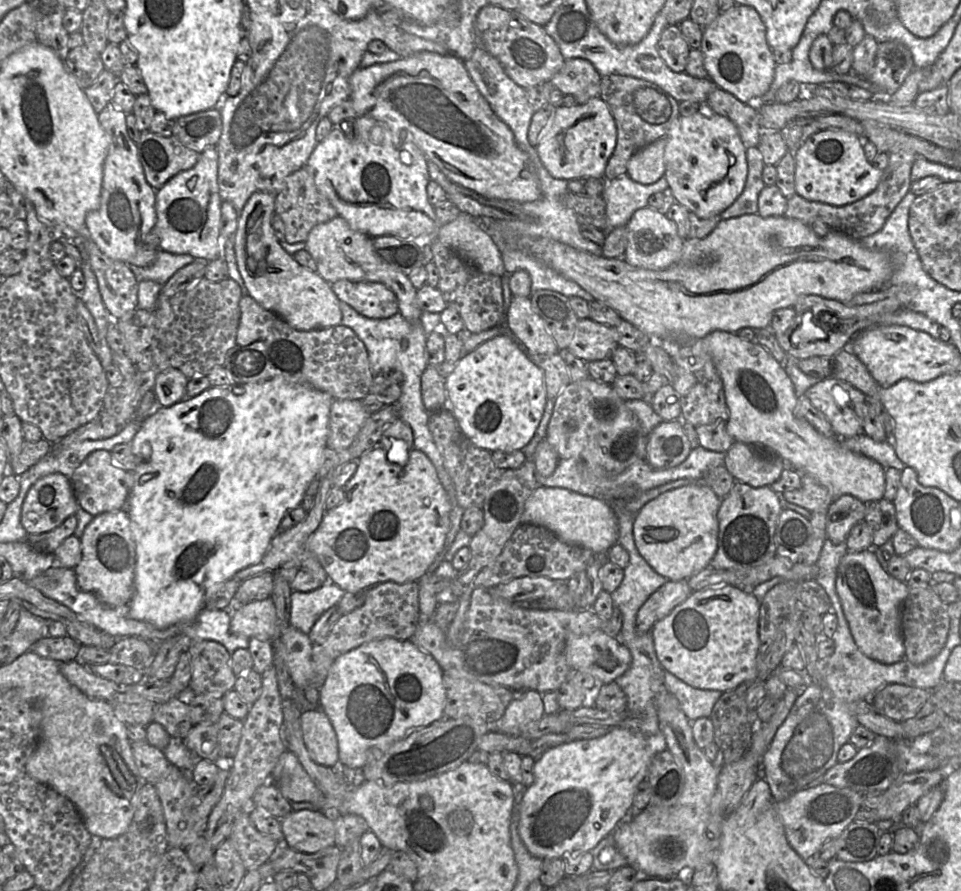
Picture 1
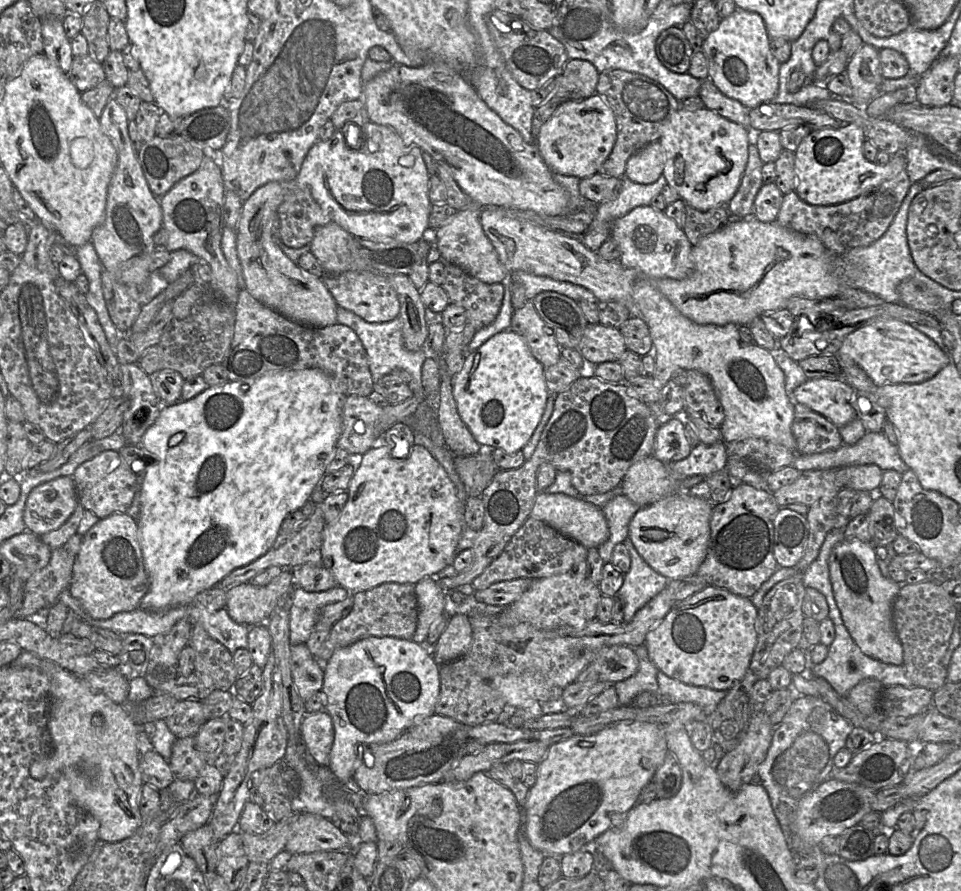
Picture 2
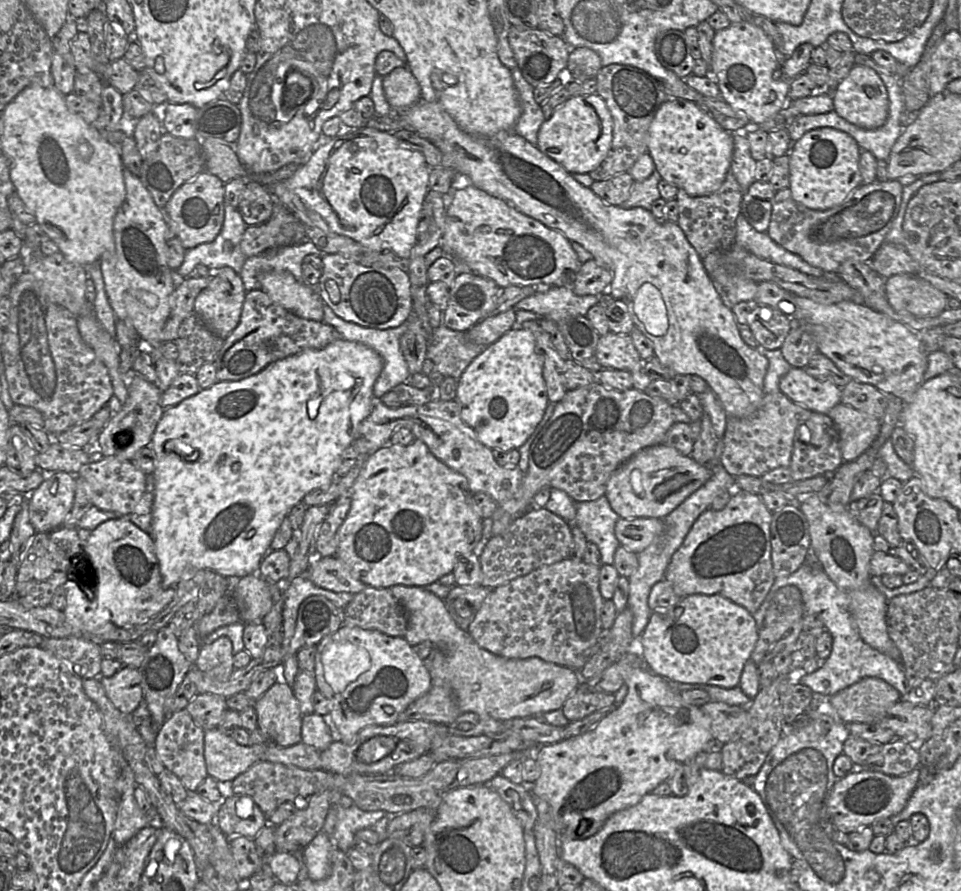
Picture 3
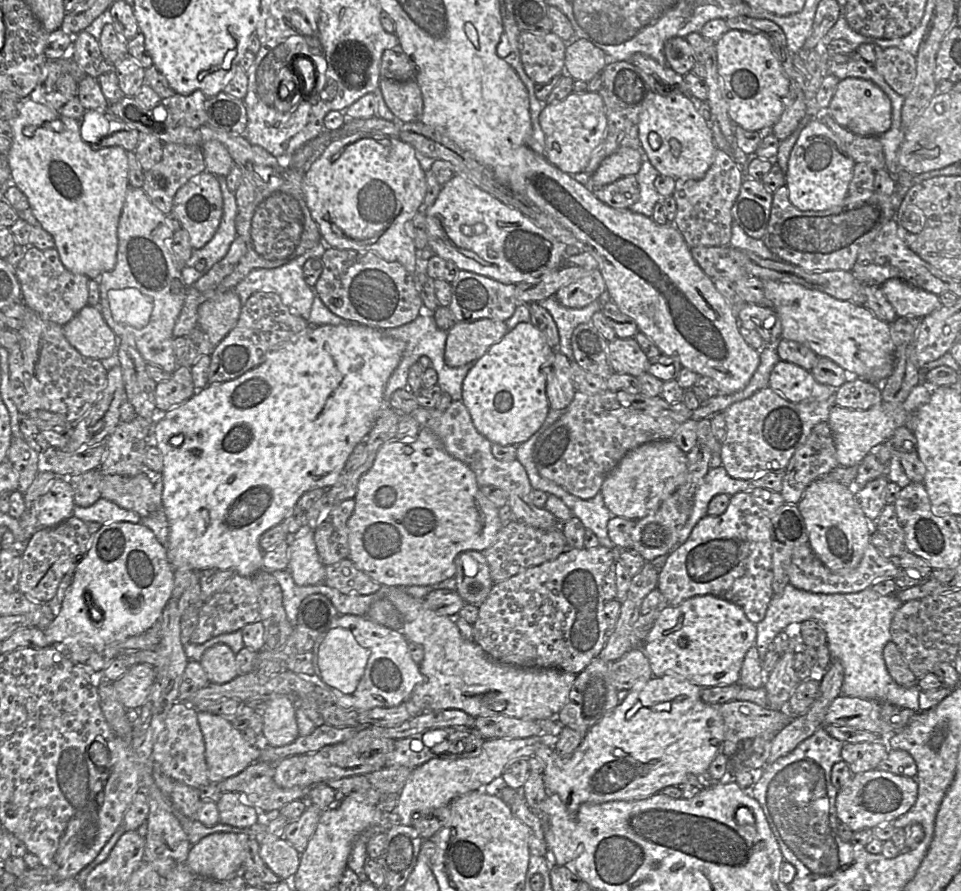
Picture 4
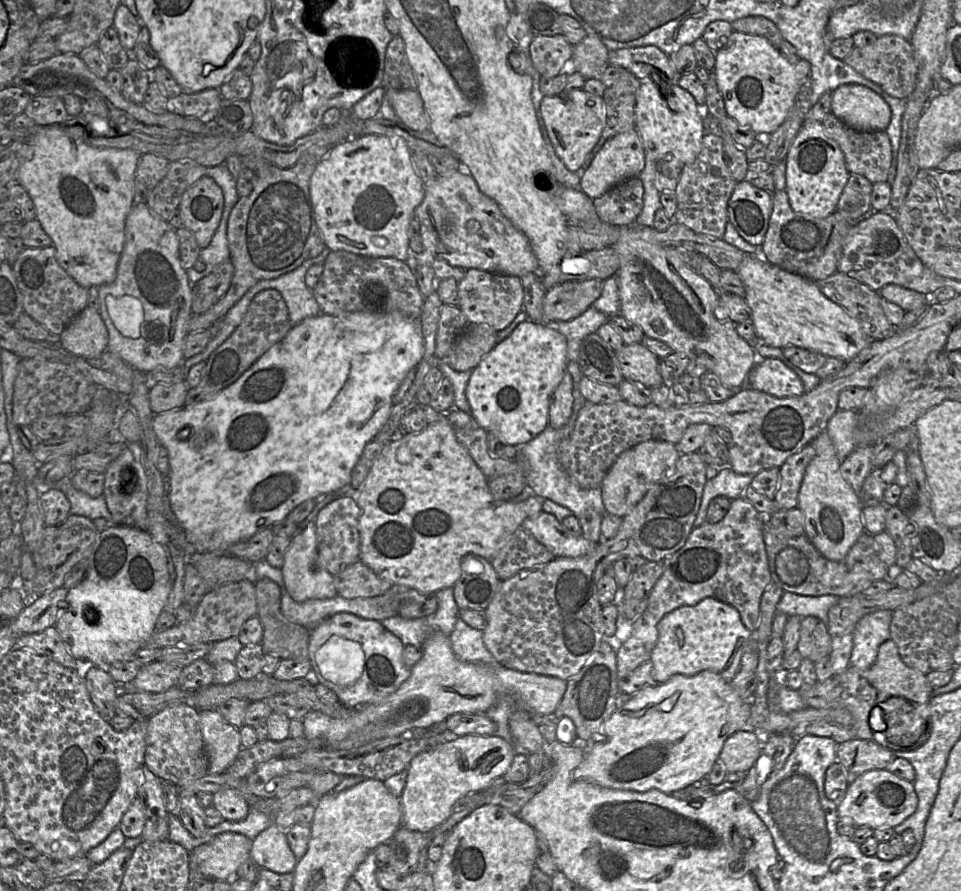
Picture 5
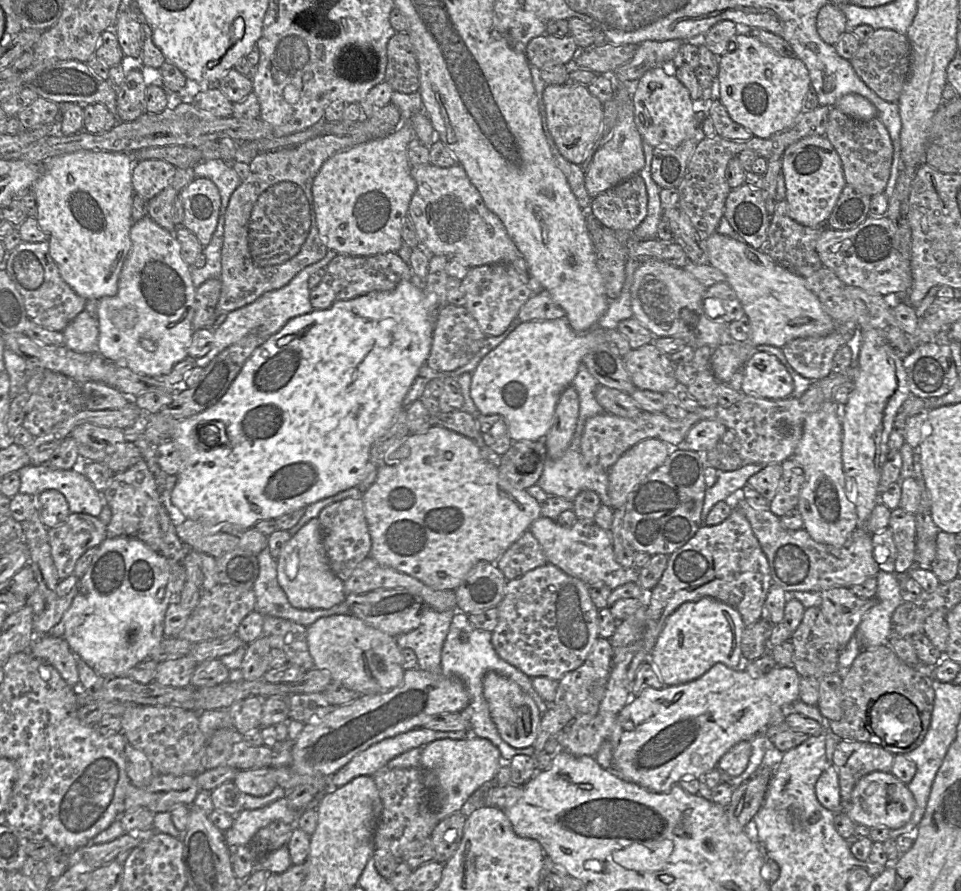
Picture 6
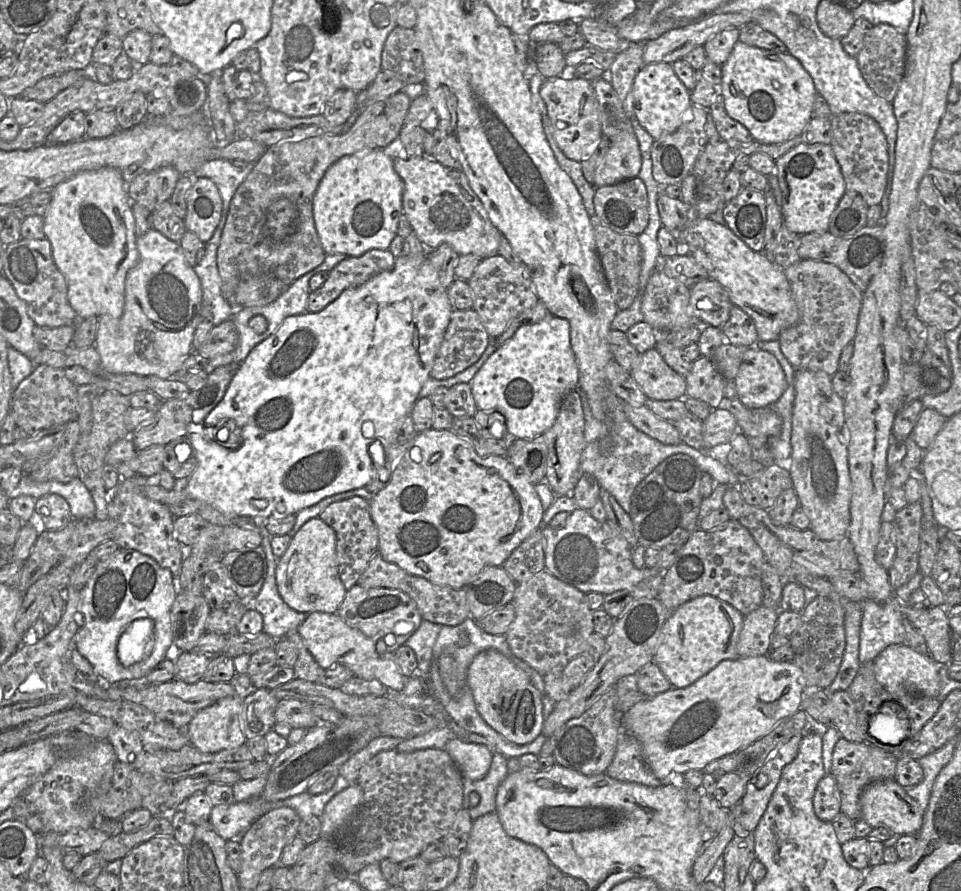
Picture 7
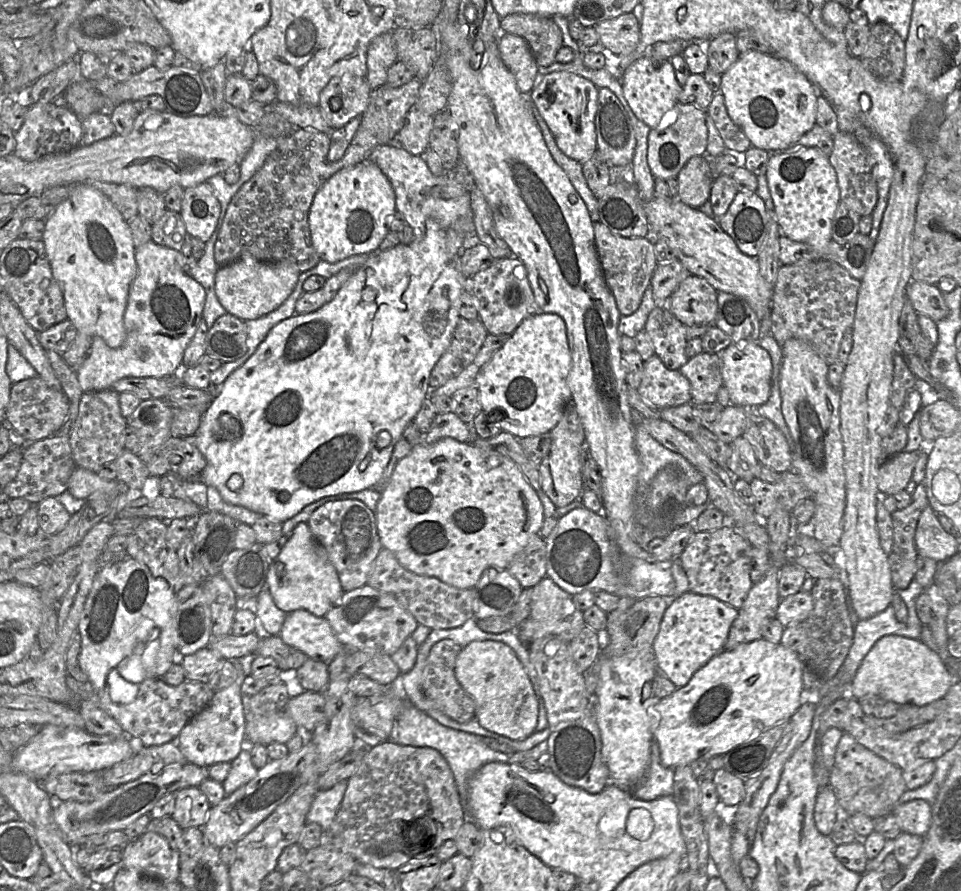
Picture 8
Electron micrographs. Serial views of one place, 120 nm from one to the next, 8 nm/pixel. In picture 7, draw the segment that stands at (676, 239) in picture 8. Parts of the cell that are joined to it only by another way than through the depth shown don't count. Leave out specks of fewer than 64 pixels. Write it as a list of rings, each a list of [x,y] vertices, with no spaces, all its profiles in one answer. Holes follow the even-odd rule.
[[[699,218],[690,227],[686,242],[689,255],[705,268],[709,279],[718,281],[728,292],[732,304],[741,308],[752,318],[758,341],[778,340],[784,329],[797,322],[799,312],[784,268],[769,259],[763,251],[755,252],[750,249],[727,225],[719,224],[709,218]]]

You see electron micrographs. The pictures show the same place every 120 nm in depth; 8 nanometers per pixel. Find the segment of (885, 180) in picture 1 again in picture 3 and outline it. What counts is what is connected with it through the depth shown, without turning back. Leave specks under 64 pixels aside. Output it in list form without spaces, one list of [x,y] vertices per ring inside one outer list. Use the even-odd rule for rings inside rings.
[[[898,180],[875,181],[872,184],[861,185],[842,204],[825,211],[812,210],[796,202],[789,188],[776,191],[767,234],[787,251],[825,272],[837,273],[841,264],[848,259],[868,263],[892,228],[899,212],[903,188]]]

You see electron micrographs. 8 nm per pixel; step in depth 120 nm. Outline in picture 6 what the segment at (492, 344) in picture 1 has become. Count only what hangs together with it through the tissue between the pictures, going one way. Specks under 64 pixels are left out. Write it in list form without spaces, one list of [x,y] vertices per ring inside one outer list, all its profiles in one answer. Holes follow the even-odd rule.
[[[566,318],[520,323],[472,372],[470,393],[478,413],[502,416],[514,442],[544,440],[560,395],[572,386],[584,356],[596,345],[607,343],[605,333],[599,326],[577,333]]]

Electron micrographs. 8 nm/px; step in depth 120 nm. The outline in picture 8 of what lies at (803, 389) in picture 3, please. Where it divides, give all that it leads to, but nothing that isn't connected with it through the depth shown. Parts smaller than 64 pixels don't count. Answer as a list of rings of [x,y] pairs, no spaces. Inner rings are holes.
[[[756,341],[732,343],[721,353],[723,386],[727,388],[730,404],[755,408],[767,402],[771,390],[772,361],[769,353]]]

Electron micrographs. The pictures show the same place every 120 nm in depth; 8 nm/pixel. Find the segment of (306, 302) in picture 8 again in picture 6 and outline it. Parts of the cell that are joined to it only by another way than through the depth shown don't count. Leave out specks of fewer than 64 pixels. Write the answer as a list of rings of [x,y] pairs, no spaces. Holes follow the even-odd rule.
[[[395,252],[371,256],[338,254],[328,263],[325,270],[319,285],[310,292],[310,301],[314,309],[327,309],[337,301],[350,300],[371,292],[391,291],[401,281],[414,279],[409,263],[404,262]]]

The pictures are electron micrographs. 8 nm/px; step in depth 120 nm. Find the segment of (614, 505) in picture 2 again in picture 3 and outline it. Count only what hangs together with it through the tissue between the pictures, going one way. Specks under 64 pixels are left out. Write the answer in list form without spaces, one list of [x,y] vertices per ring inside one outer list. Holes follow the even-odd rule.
[[[604,495],[594,501],[575,501],[575,507],[576,517],[574,524],[582,530],[588,542],[592,542],[598,547],[602,564],[613,564],[615,551],[620,546],[614,531],[616,522],[620,516],[614,512],[607,497]]]

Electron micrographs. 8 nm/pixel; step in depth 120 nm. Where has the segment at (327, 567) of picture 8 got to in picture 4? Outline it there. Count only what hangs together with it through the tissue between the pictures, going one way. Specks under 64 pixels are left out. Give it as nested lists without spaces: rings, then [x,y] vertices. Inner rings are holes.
[[[307,524],[291,536],[288,550],[288,571],[298,586],[325,584],[325,566],[317,551],[314,531]]]

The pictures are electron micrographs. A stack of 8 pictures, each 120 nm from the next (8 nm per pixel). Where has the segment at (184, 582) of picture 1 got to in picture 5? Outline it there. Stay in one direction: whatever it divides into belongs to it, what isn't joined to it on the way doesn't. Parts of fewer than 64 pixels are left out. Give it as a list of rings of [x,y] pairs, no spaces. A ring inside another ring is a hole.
[[[357,311],[349,314],[320,314],[306,318],[292,327],[288,334],[269,348],[235,382],[224,388],[213,399],[179,409],[155,414],[153,429],[159,443],[165,446],[170,462],[170,506],[187,540],[198,552],[227,553],[229,546],[244,541],[259,530],[285,520],[288,514],[302,502],[343,491],[351,487],[352,470],[359,461],[366,444],[384,425],[393,406],[393,396],[408,372],[425,354],[424,336],[420,318],[410,318],[400,312],[377,313]]]

